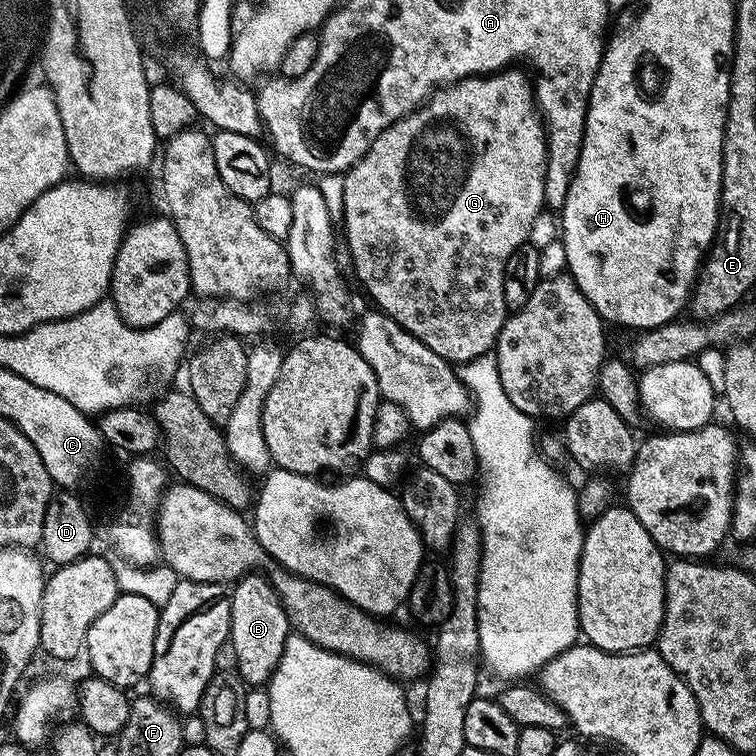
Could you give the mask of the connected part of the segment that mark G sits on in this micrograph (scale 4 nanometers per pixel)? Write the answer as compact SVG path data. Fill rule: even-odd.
M509 66L499 74L481 74L479 76L467 76L464 80L458 80L455 84L437 87L436 91L420 105L415 108L409 116L403 116L391 124L386 130L382 130L378 134L378 138L374 138L374 142L370 146L370 150L366 150L366 154L358 161L354 167L349 168L343 173L344 180L344 222L348 230L348 248L352 251L352 264L356 267L356 276L360 279L360 284L365 288L367 299L372 300L379 311L385 312L390 318L394 318L394 322L398 322L398 326L402 326L410 334L414 334L414 338L418 338L426 346L430 346L430 350L434 350L434 354L438 354L444 360L451 362L453 365L461 366L467 360L476 360L479 356L484 356L493 351L496 347L496 339L502 330L506 319L506 313L509 311L504 301L504 267L510 258L510 254L514 254L514 250L518 250L529 239L528 236L532 232L532 227L536 224L536 219L540 216L540 211L545 211L544 202L544 179L546 178L546 166L548 165L548 134L544 127L544 118L540 114L540 109L536 106L536 93L534 91L533 81L530 79L527 71L519 72L519 67Z

